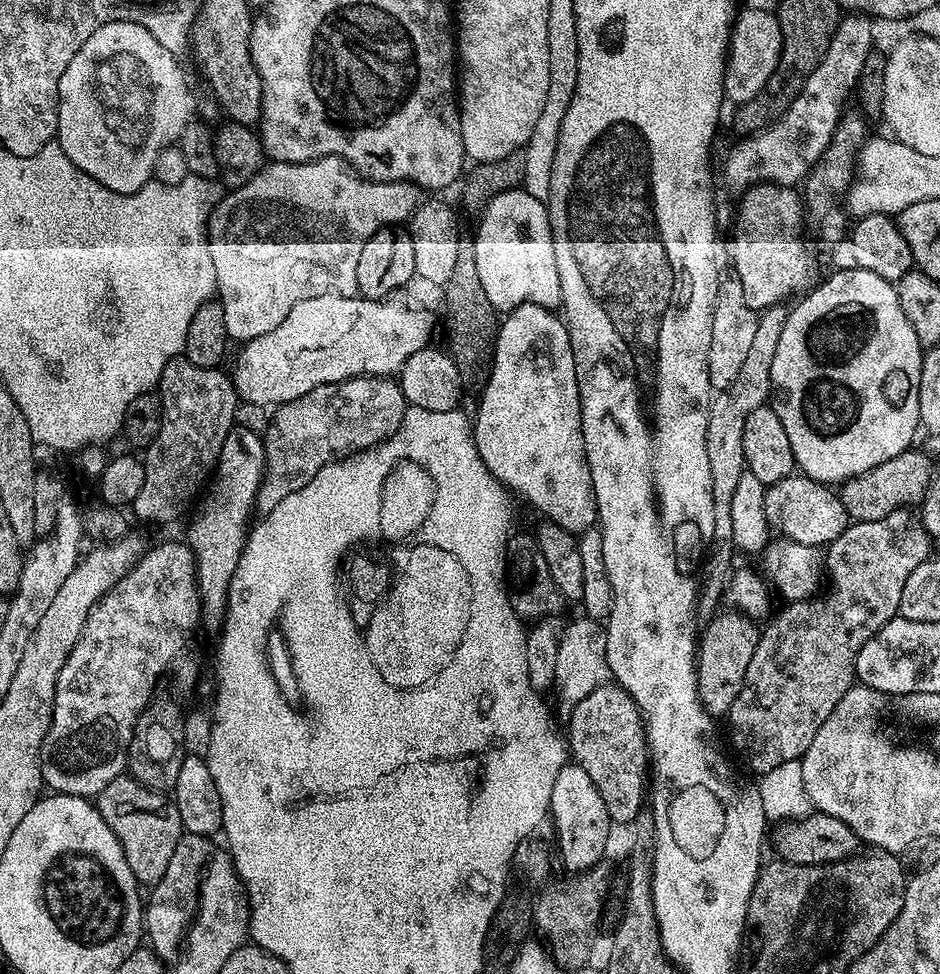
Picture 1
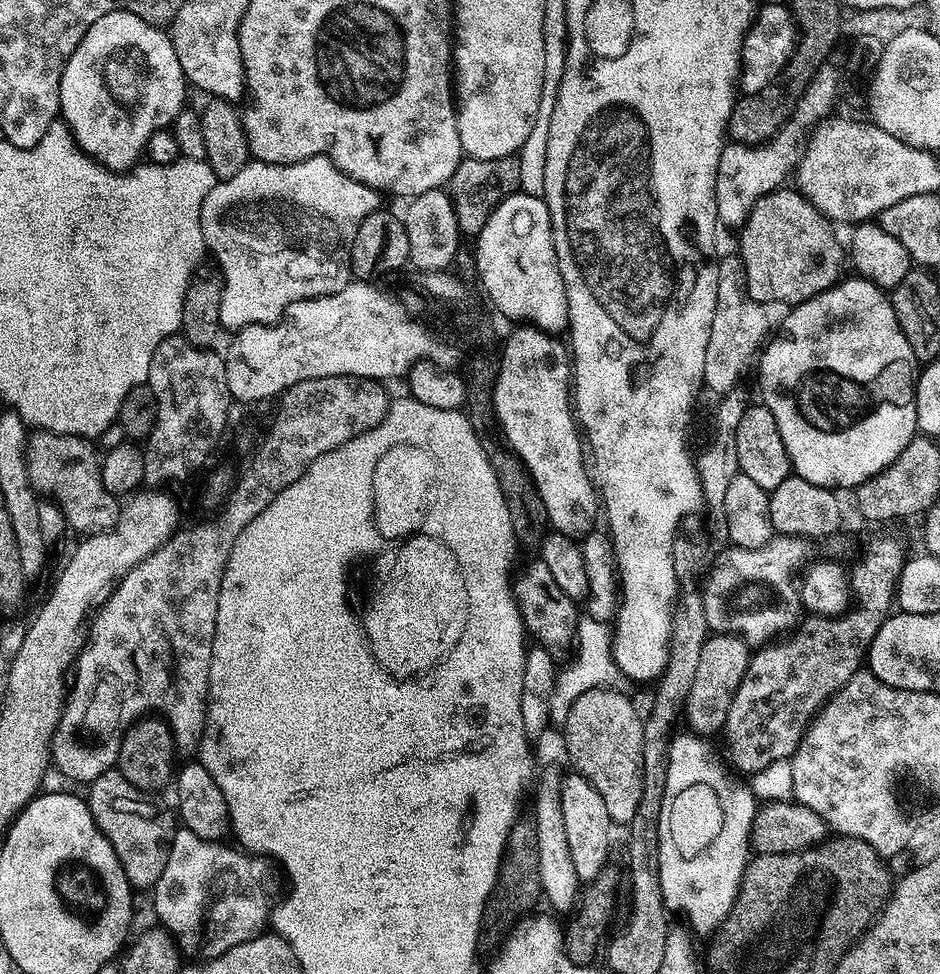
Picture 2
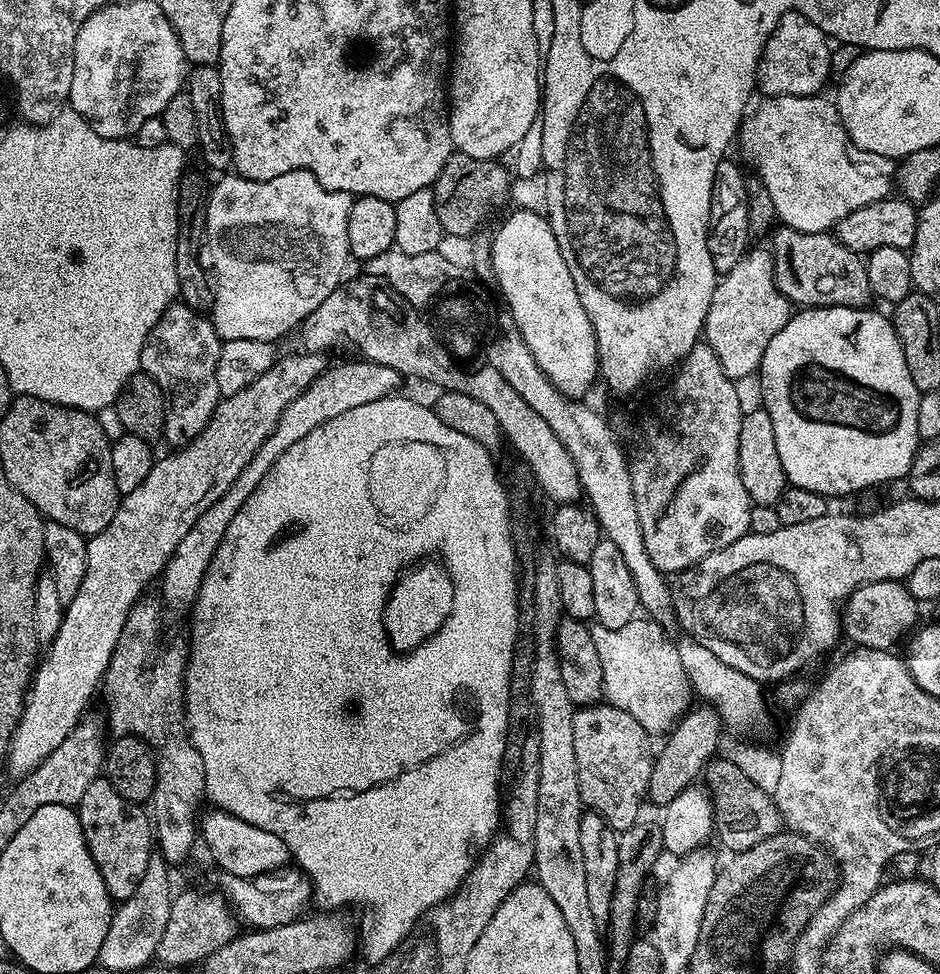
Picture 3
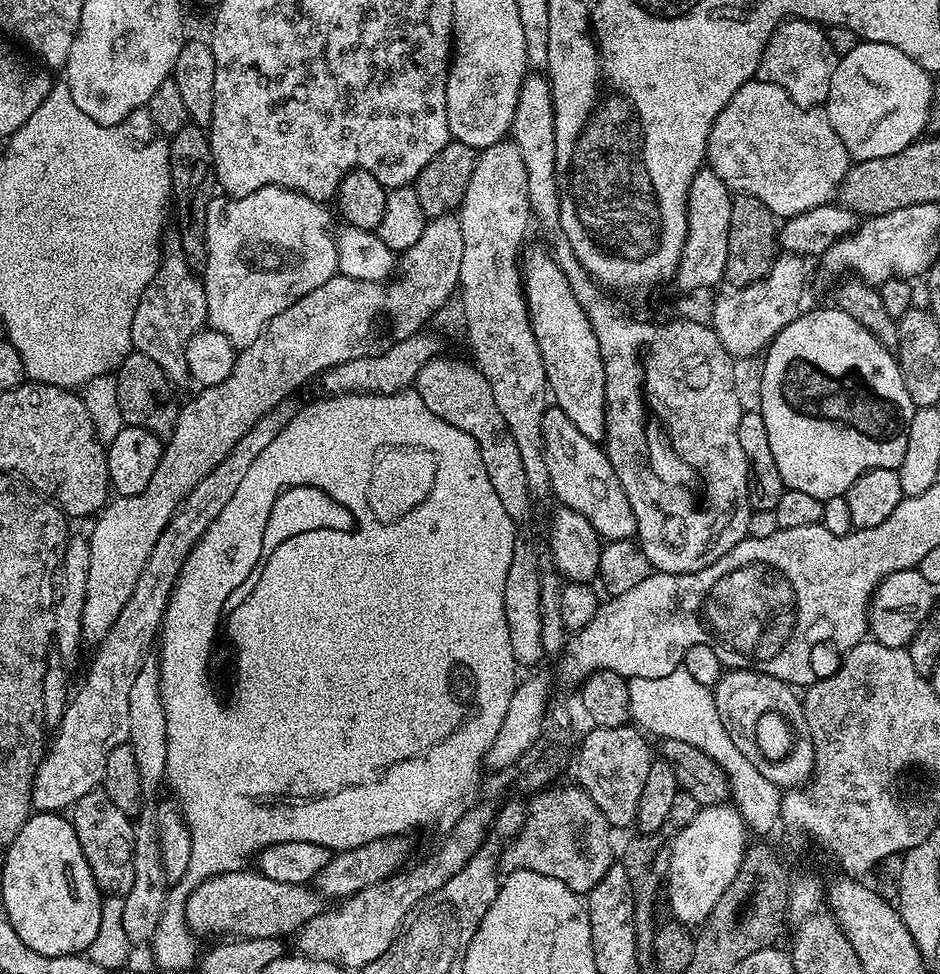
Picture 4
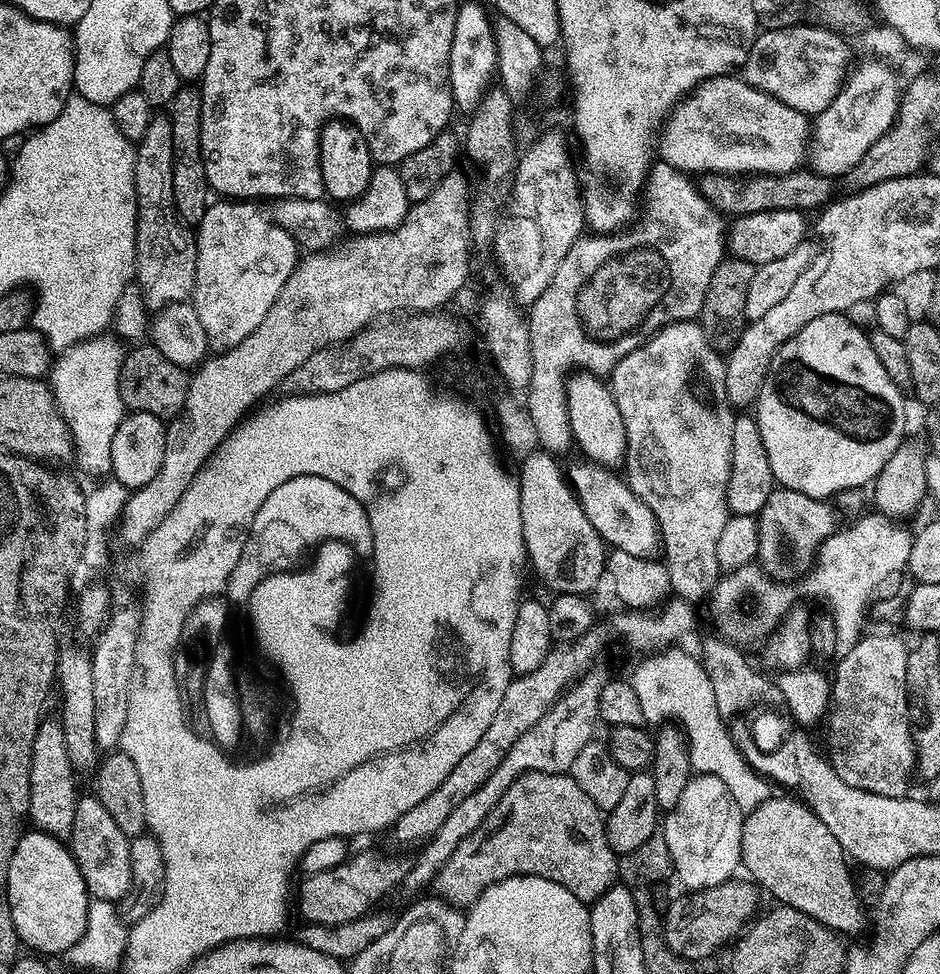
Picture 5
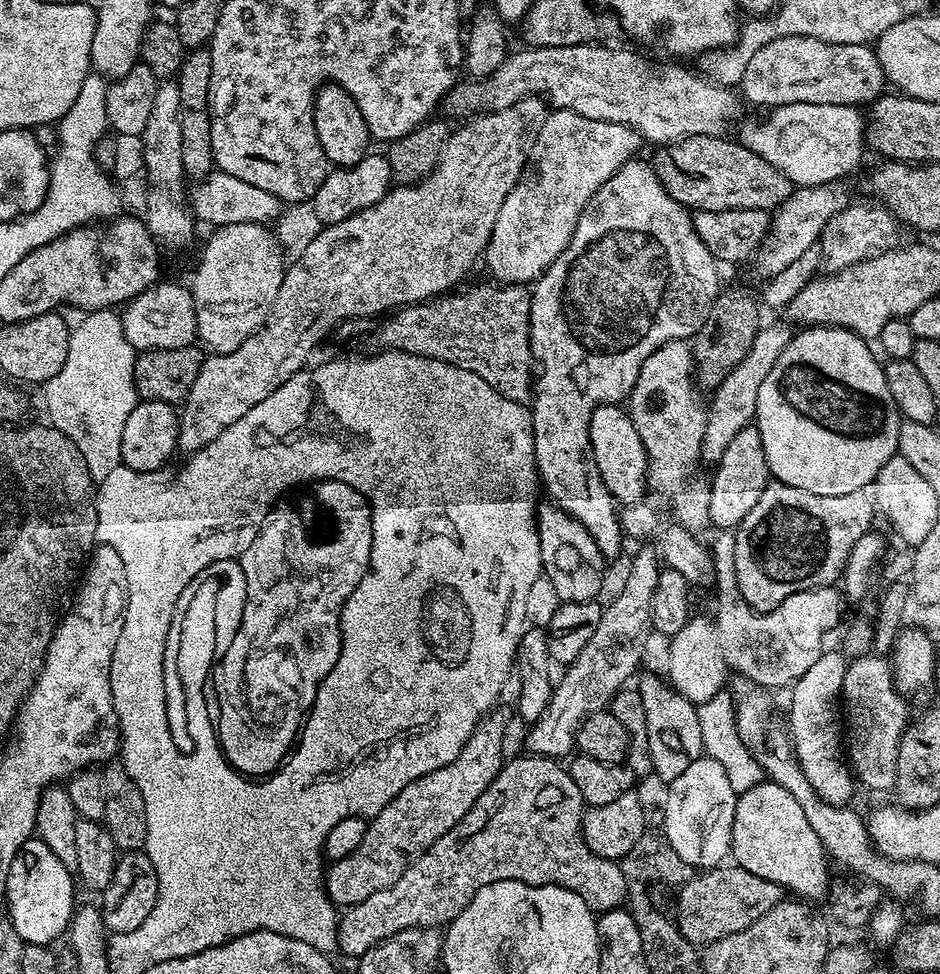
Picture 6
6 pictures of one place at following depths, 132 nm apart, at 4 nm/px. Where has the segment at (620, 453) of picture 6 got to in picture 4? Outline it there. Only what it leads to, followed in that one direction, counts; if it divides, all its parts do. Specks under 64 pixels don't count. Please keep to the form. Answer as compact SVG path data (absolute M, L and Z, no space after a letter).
M547 251L532 252L529 256L527 253L522 260L522 275L528 317L542 354L548 391L554 397L555 407L561 408L566 418L570 418L570 422L586 434L586 438L603 441L606 430L606 378L594 330L574 298L566 276Z

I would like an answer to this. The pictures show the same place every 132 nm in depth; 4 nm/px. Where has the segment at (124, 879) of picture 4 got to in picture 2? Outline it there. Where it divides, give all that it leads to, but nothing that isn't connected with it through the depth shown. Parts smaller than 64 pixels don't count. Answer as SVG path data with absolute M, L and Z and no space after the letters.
M105 770L98 779L87 785L86 799L94 822L110 842L114 854L120 859L122 870L133 889L155 889L162 870L166 870L172 838L178 831L178 820L149 793L139 792L118 770Z

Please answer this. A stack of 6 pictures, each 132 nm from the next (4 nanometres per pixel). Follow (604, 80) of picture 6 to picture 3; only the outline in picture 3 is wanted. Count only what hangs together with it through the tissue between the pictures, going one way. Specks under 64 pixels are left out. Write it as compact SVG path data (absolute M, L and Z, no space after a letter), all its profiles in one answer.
M824 94L814 96L770 96L751 109L740 121L738 148L744 155L743 163L752 164L751 171L760 176L770 192L779 223L806 234L827 232L846 214L883 200L893 191L897 161L890 156L874 154L850 143L848 131L840 120L840 111Z

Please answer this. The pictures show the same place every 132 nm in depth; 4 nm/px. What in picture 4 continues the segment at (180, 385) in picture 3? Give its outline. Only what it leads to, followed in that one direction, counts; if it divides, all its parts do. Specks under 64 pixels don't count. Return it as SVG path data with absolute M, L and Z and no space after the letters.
M172 238L169 244L167 241L166 251L160 257L154 278L146 286L134 310L134 322L130 326L133 349L146 354L146 358L154 358L173 385L189 383L184 348L190 338L205 327L207 319L208 307L201 277L180 253L179 239Z

